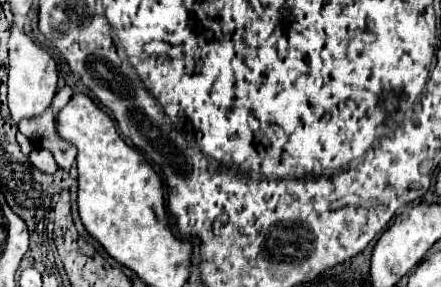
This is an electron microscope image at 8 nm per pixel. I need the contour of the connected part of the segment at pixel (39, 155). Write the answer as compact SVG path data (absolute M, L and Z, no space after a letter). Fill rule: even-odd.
M33 148L29 154L29 160L35 168L39 168L45 174L53 174L57 170L57 162L55 162L53 154L49 154L49 150L45 150L45 148Z

